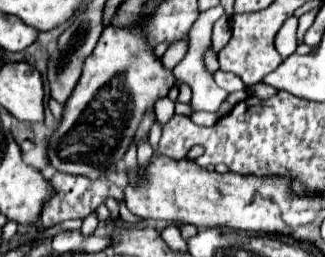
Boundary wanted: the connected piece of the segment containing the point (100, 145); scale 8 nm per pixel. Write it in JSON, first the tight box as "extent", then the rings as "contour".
{"extent":[48,26,174,178],"contour":[[[106,26],[94,52],[84,64],[84,72],[74,92],[64,104],[62,120],[48,140],[50,164],[58,172],[84,174],[88,178],[118,172],[144,110],[166,96],[174,82],[172,72],[162,68],[154,50],[144,46],[140,30]]]}

